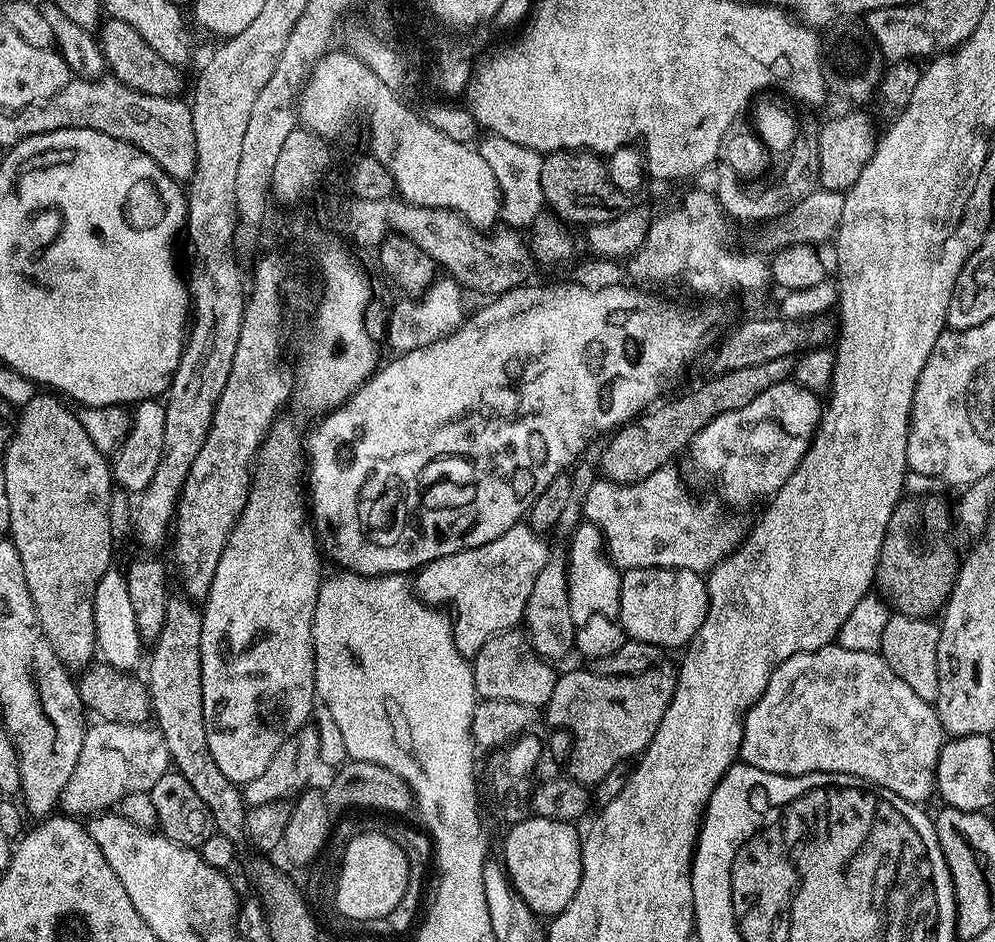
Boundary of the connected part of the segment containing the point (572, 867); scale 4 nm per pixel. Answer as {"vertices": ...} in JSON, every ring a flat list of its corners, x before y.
{"vertices":[[535,814,507,829,502,857,504,871,508,873,517,894,537,917,557,916,578,890,578,882,582,878,582,836,576,830,576,824,558,822]]}

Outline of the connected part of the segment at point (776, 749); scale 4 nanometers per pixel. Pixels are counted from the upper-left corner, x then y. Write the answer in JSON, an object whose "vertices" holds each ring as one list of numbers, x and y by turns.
{"vertices":[[839,642,828,644,825,648,819,648,813,652,799,652,786,662,782,662,774,670,766,690,752,703,751,708,744,714,744,733,740,743,739,759,745,764,754,766,758,770,766,770,770,774,779,776,805,776,811,772,841,772,857,776,863,780,870,781,871,784,882,786,886,790,894,790,902,798,906,798,911,804,923,805,924,799,930,797,936,791,936,767,940,751,946,743,946,733,940,725,940,715,937,714,935,707,929,701,918,698,894,670,885,662,879,652,863,652,862,650,846,650]]}

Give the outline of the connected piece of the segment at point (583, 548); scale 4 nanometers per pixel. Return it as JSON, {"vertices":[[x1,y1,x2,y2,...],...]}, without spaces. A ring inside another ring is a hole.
{"vertices":[[581,522,570,537,572,549,566,553,568,569,568,588,570,612,576,625,594,618,594,614,611,616,620,615,620,577,621,569,617,568,611,560,604,546,604,535,598,526]]}

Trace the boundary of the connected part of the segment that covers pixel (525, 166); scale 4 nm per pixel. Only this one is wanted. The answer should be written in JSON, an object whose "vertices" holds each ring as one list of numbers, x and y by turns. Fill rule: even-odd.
{"vertices":[[495,134,485,136,488,137,482,142,479,141,478,147,482,158,486,158,490,171,498,182,503,223,513,230,531,229,546,206,542,194,544,156,526,146,518,146,518,142,506,142,506,138,501,136]]}

